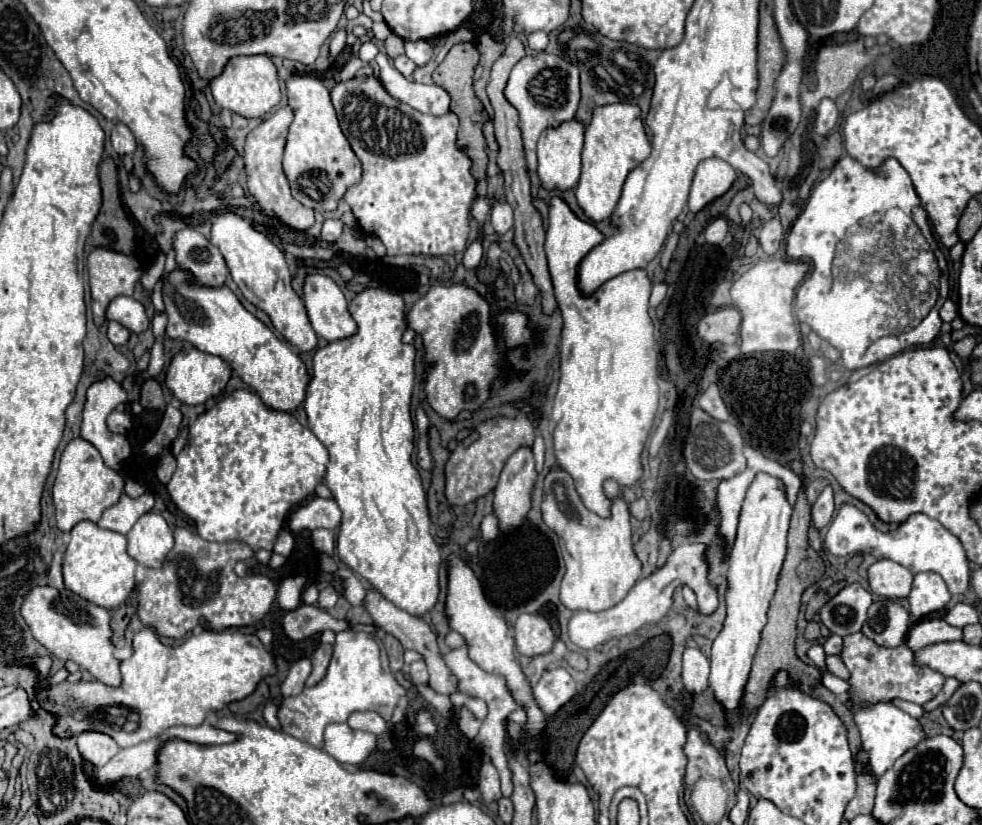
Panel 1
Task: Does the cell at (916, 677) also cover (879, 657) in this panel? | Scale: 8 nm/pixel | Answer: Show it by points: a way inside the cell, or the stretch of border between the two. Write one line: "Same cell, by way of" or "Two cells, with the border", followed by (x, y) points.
Same cell, by way of (885, 667)

